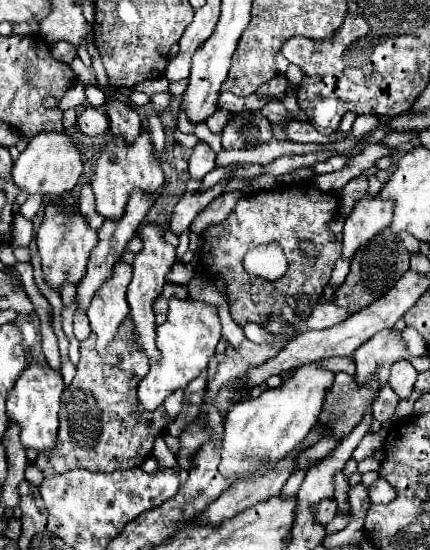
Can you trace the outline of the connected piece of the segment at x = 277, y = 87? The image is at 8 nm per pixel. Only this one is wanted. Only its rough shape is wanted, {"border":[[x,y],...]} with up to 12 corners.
{"border":[[273,77],[261,85],[257,93],[275,95],[285,93],[291,85],[285,77]]}

